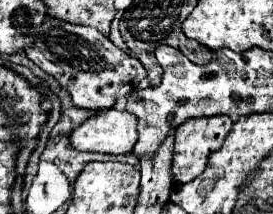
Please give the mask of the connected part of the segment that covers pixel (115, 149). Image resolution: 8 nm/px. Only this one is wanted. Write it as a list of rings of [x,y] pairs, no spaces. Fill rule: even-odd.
[[[115,108],[101,110],[71,134],[71,144],[77,150],[123,156],[137,142],[137,116]]]

